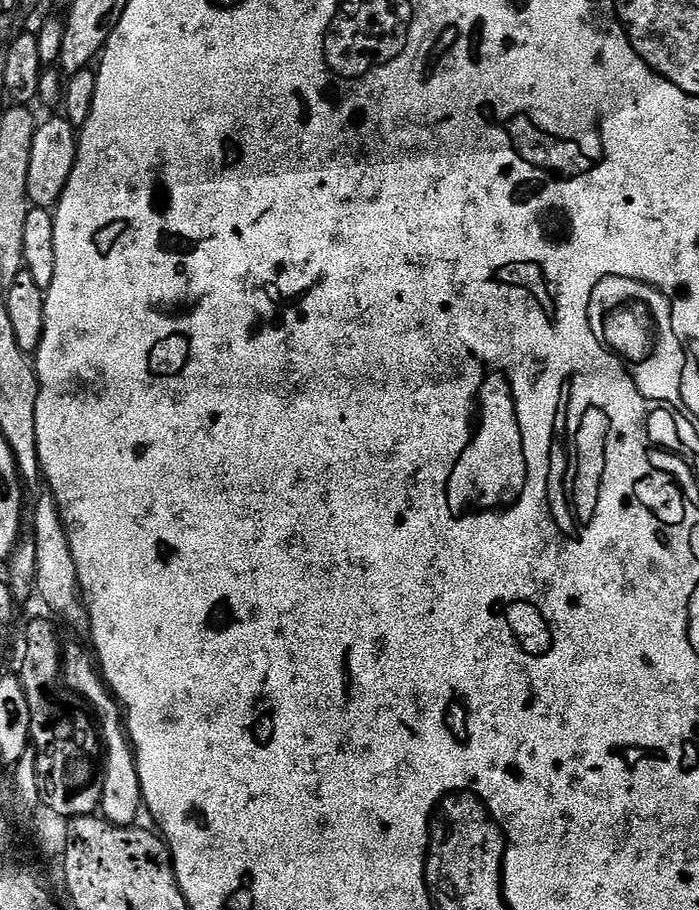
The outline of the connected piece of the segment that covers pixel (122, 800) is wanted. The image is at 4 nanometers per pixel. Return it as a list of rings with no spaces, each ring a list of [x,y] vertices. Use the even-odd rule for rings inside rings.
[[[72,644],[62,652],[62,684],[69,688],[76,696],[81,696],[90,707],[96,711],[100,719],[100,732],[104,735],[104,772],[102,768],[102,794],[100,795],[99,815],[112,824],[132,826],[142,816],[142,797],[138,770],[136,769],[136,753],[126,733],[126,720],[122,715],[121,705],[112,695],[107,684],[104,683],[93,659],[84,653],[80,644]]]

